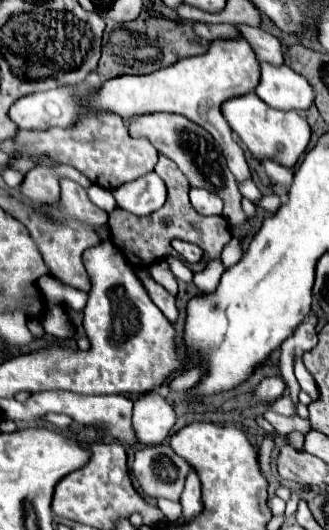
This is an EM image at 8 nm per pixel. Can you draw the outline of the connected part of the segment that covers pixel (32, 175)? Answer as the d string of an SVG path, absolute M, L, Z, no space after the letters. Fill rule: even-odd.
M60 165L60 167L34 167L26 173L20 193L24 199L36 205L56 205L58 203L58 177L70 177L80 185L90 185L90 181L74 167Z

